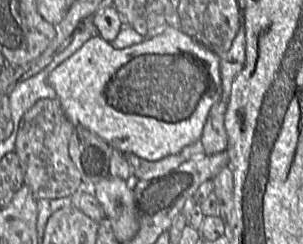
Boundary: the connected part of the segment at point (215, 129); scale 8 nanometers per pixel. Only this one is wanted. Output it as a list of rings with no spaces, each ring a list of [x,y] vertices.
[[[223,90],[221,98],[211,107],[206,119],[201,143],[207,155],[226,151],[228,147],[228,136],[225,129],[224,118],[226,112],[226,102],[223,101]]]

